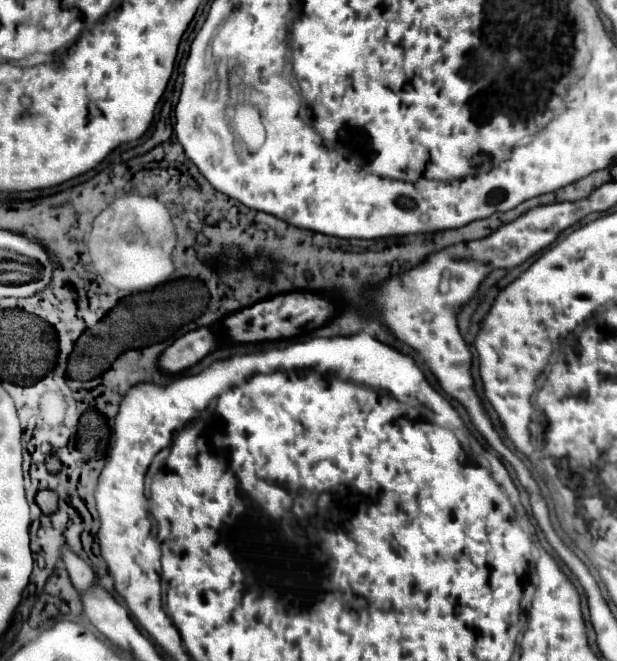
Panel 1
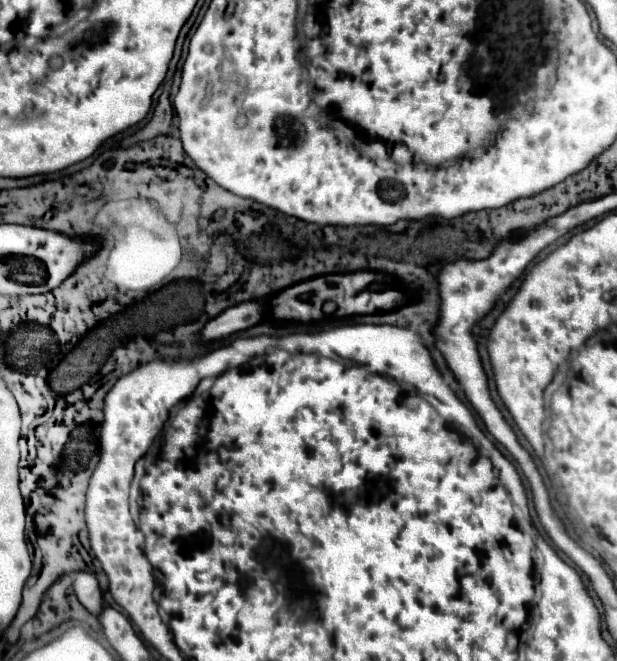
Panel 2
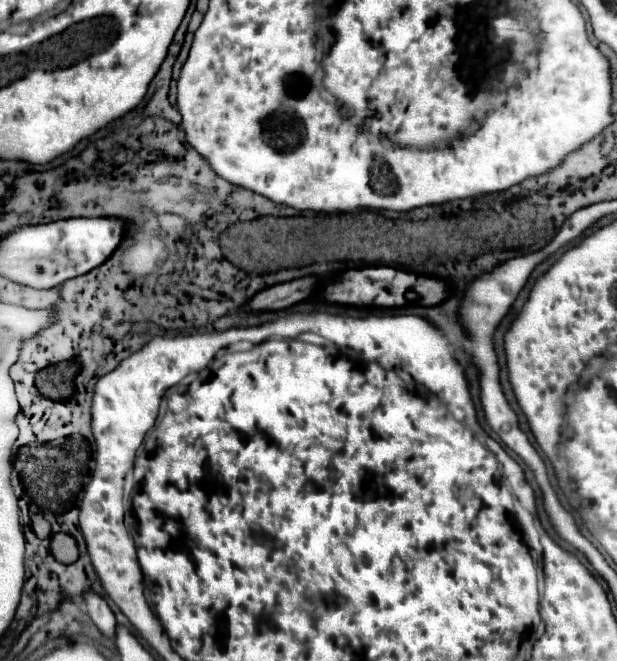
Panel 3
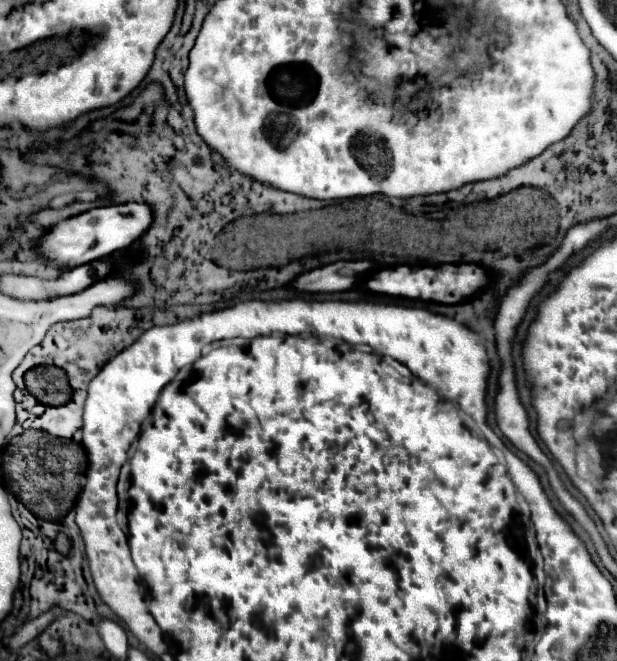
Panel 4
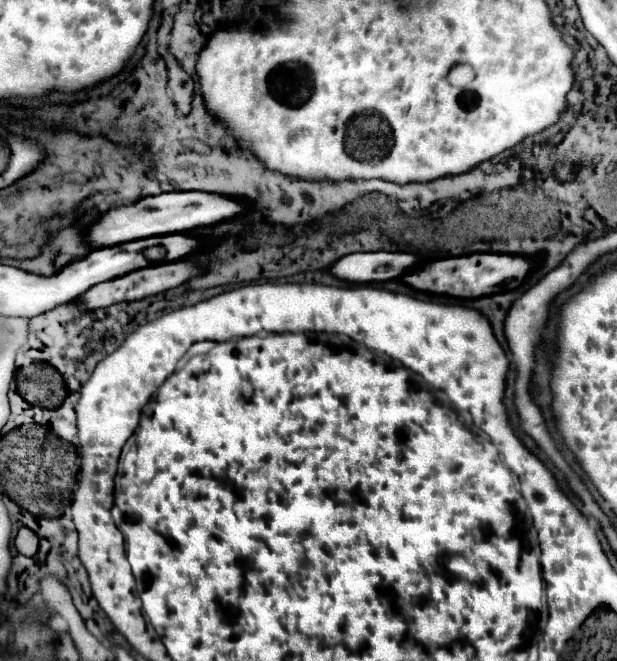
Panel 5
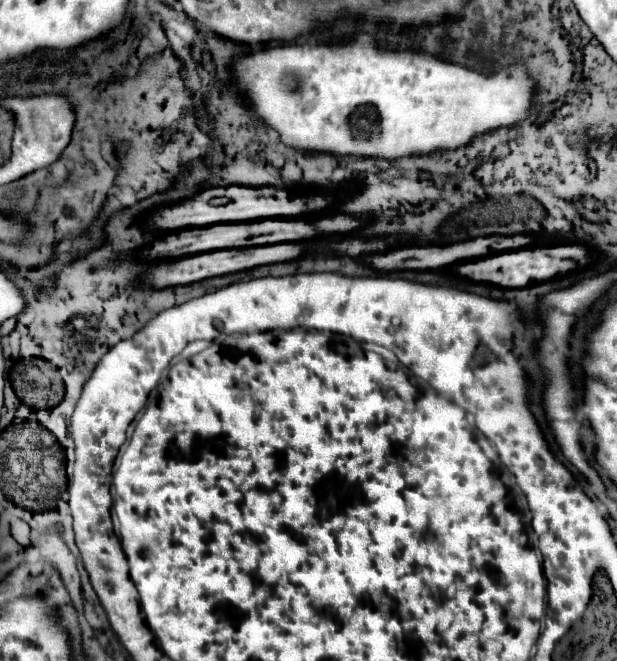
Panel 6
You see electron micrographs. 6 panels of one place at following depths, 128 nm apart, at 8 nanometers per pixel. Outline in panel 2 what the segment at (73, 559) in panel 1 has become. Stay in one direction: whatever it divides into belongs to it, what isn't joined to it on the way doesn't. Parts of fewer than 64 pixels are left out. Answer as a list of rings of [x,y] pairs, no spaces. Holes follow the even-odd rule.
[[[78,572],[74,578],[74,594],[90,614],[100,616],[100,612],[104,612],[106,602],[102,598],[102,592],[100,592],[100,586],[94,574]]]

